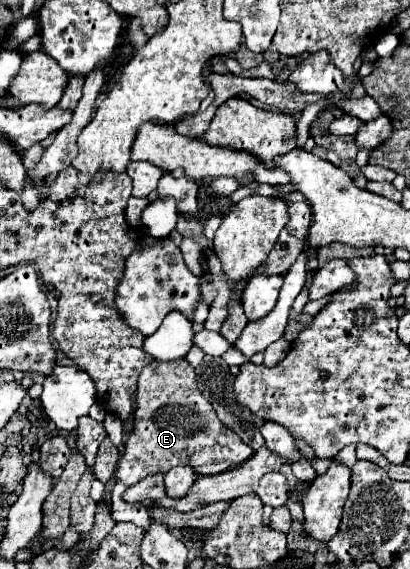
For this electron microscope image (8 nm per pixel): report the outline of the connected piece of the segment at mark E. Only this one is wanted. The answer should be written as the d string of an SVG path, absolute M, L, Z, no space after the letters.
M185 358L177 362L153 360L149 366L145 366L139 376L135 400L137 400L137 410L133 420L133 432L125 442L125 450L115 468L115 480L123 482L125 486L133 486L151 474L159 474L159 472L165 474L169 472L169 468L175 466L191 466L199 476L221 474L225 470L243 464L253 456L253 448L247 446L235 432L225 428L223 422L217 418L213 406L203 398L203 394L197 388L195 368Z

